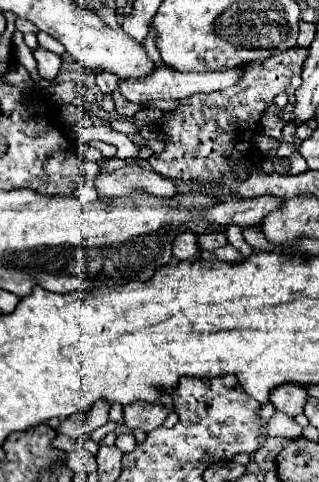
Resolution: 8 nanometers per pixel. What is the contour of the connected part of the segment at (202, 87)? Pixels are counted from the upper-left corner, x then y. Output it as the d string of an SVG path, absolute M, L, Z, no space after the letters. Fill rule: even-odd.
M158 66L154 68L148 76L144 78L130 78L118 84L118 90L122 92L122 96L134 104L146 104L150 100L180 100L180 98L188 98L192 94L198 92L216 92L216 90L224 90L228 86L234 86L240 80L240 68L230 68L230 70L222 70L222 72L178 72L170 66Z

